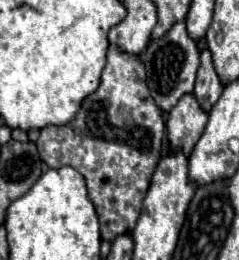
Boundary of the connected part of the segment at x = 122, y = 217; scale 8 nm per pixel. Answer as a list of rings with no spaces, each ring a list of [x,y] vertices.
[[[116,46],[108,48],[108,62],[102,72],[102,82],[94,94],[90,94],[84,102],[80,112],[76,114],[74,122],[68,126],[48,126],[40,132],[36,148],[40,148],[40,160],[48,164],[48,168],[62,168],[72,166],[76,168],[88,188],[88,198],[92,200],[98,220],[100,220],[100,236],[102,240],[116,240],[116,236],[128,232],[136,226],[140,216],[144,192],[148,192],[148,184],[152,182],[152,172],[156,170],[156,160],[162,156],[162,142],[164,142],[164,118],[156,108],[148,86],[146,74],[140,58],[128,56],[120,52]]]

